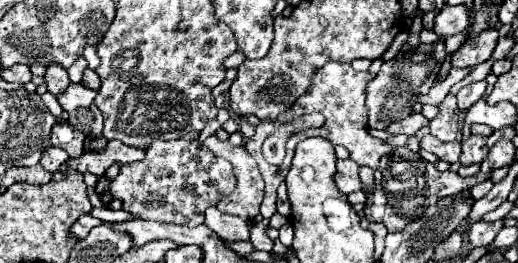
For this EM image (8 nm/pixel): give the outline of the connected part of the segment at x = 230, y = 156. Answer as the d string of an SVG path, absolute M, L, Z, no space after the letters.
M216 135L208 137L204 145L216 153L218 157L224 157L232 163L234 175L236 175L236 189L218 201L218 209L228 215L244 217L246 221L252 221L260 213L260 201L264 197L264 181L260 177L256 161L246 153L246 149L234 147L228 141L220 141Z

